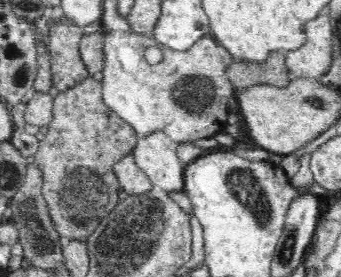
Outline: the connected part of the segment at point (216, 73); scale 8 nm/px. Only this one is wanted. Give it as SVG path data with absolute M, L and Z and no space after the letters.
M104 27L100 34L104 36L104 68L101 72L103 101L135 130L137 136L145 137L154 131L164 131L177 145L190 144L200 138L216 136L229 122L227 104L234 93L234 87L226 75L230 55L211 34L203 35L186 51L164 49L162 61L157 64L150 64L144 57L148 47L159 46L152 36L106 30Z

